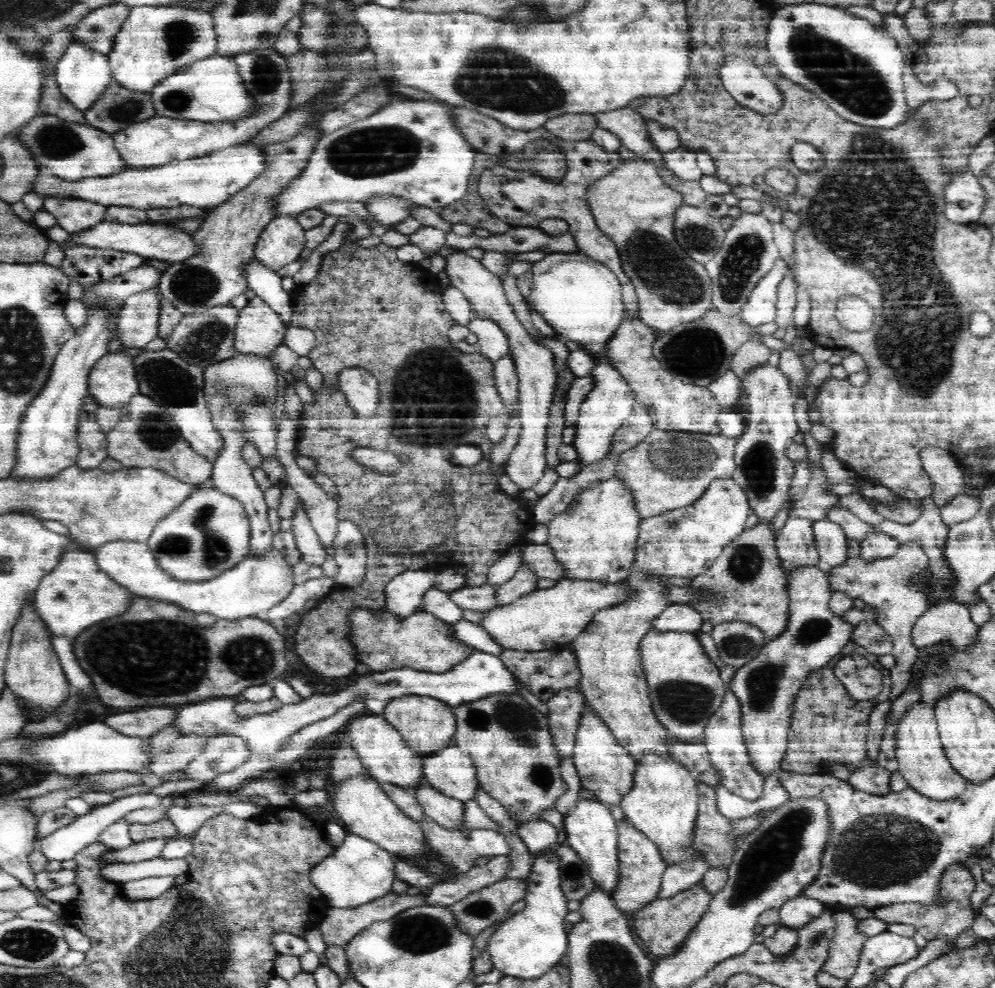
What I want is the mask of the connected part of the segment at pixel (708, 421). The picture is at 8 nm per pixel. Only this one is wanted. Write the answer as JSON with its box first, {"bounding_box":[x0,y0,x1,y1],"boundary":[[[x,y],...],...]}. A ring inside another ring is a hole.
{"bounding_box":[607,316,724,435],"boundary":[[[624,316],[616,334],[607,343],[607,355],[614,368],[628,381],[638,405],[644,405],[653,418],[654,426],[664,431],[688,431],[722,435],[717,423],[717,414],[724,409],[707,387],[684,384],[666,373],[653,356],[653,345],[658,339],[656,330],[640,317]]]}

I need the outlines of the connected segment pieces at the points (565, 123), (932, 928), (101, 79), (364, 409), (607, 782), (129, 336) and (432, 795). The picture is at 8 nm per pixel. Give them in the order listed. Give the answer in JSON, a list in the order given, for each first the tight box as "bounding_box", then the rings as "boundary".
[{"bounding_box":[543,113,599,141],"boundary":[[[588,113],[557,116],[547,120],[543,126],[554,136],[567,141],[588,140],[599,127],[596,117]]]},{"bounding_box":[874,864,978,943],"boundary":[[[954,864],[944,872],[943,880],[940,880],[939,885],[939,903],[932,904],[918,904],[918,903],[900,903],[888,907],[878,907],[874,909],[874,917],[887,922],[887,924],[911,924],[915,928],[915,932],[926,937],[928,940],[937,938],[948,939],[952,943],[957,939],[957,936],[968,930],[974,922],[974,918],[978,915],[976,910],[972,909],[970,904],[970,894],[975,888],[975,880],[969,869],[964,868],[961,864]]]},{"bounding_box":[53,42,112,111],"boundary":[[[70,42],[64,56],[55,64],[53,70],[61,94],[73,107],[80,111],[88,111],[108,88],[112,78],[107,55],[91,50],[83,44]]]},{"bounding_box":[337,367,379,419],"boundary":[[[360,367],[345,368],[337,376],[339,390],[342,391],[349,405],[365,419],[374,416],[379,403],[377,378]]]},{"bounding_box":[570,705,637,804],"boundary":[[[585,705],[584,716],[581,717],[581,724],[576,732],[573,756],[570,760],[578,787],[592,790],[597,800],[610,804],[620,804],[620,800],[632,790],[634,786],[634,774],[636,774],[637,762],[628,755],[624,747],[620,747],[614,739],[612,731],[592,711],[592,708]]]},{"bounding_box":[116,286,159,349],"boundary":[[[152,286],[129,296],[116,311],[116,334],[123,348],[140,349],[159,336],[159,296],[158,286]]]},{"bounding_box":[413,783,467,831],"boundary":[[[421,783],[413,790],[426,818],[436,822],[440,827],[452,829],[452,831],[467,830],[463,824],[464,803],[438,792],[426,783]]]}]

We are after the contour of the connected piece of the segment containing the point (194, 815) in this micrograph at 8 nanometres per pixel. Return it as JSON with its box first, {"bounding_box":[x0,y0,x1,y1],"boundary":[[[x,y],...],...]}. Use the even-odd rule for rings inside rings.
{"bounding_box":[167,805,222,837],"boundary":[[[172,805],[167,818],[174,823],[180,837],[191,837],[196,831],[222,810],[222,805],[202,805],[198,808],[180,808]]]}

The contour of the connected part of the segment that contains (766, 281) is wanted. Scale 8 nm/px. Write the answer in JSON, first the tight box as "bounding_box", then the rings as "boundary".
{"bounding_box":[740,255,789,328],"boundary":[[[780,255],[774,262],[774,268],[762,280],[755,284],[750,296],[742,307],[740,317],[751,328],[758,328],[761,324],[774,321],[776,316],[777,288],[784,276],[789,274],[786,258]]]}

